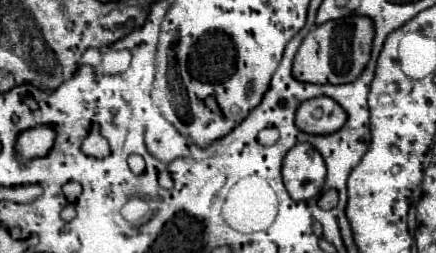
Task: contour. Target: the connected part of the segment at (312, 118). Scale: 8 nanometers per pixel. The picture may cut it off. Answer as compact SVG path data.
M328 96L302 102L296 110L296 128L306 134L332 134L346 122L346 112Z

